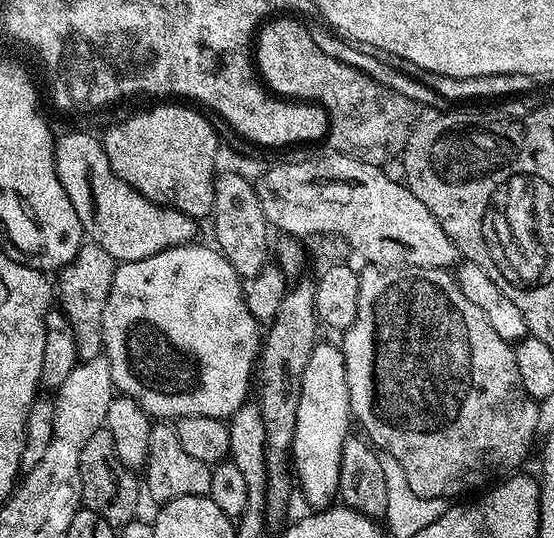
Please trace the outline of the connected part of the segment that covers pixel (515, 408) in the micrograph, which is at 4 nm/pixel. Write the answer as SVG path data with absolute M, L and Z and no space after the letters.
M368 264L359 269L360 285L358 286L358 318L343 333L342 347L344 350L344 369L350 394L350 406L355 423L360 423L363 435L372 447L383 455L394 458L398 466L402 466L402 474L406 474L406 483L418 498L438 498L444 500L448 496L460 498L463 492L475 493L489 487L490 482L499 481L516 468L528 456L532 448L532 439L537 439L538 426L537 401L526 394L522 386L522 378L518 378L518 362L513 345L509 341L498 338L494 326L490 326L488 315L456 285L456 277L451 271L442 268L381 268L378 264Z

